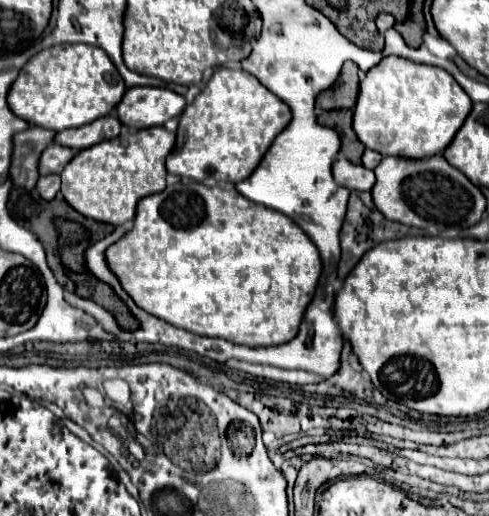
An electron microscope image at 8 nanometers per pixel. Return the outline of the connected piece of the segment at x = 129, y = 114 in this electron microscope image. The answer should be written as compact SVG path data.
M131 87L117 105L117 117L125 127L145 129L165 125L169 119L179 117L185 105L183 95L171 89Z

